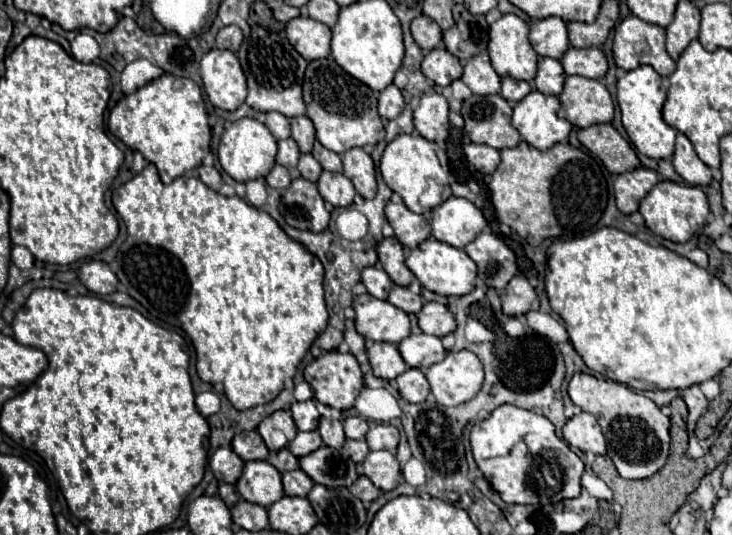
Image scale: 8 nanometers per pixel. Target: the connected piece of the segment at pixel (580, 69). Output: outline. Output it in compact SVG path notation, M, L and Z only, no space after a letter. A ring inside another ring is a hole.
M569 48L561 58L565 74L579 74L585 78L603 78L607 60L599 48Z

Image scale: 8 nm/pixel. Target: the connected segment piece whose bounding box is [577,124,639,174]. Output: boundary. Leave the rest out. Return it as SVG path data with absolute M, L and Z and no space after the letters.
M597 124L583 128L577 132L577 138L613 174L639 168L635 150L611 124Z

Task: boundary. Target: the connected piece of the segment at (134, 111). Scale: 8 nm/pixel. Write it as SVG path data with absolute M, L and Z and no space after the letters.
M163 74L137 92L123 96L109 114L109 130L123 144L139 150L145 160L155 164L163 184L197 168L209 154L209 114L199 86L189 78Z

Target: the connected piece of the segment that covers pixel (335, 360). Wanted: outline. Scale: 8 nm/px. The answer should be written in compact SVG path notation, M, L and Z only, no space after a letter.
M337 350L325 352L307 364L303 376L311 384L315 400L337 410L351 408L363 388L361 368L355 356Z

